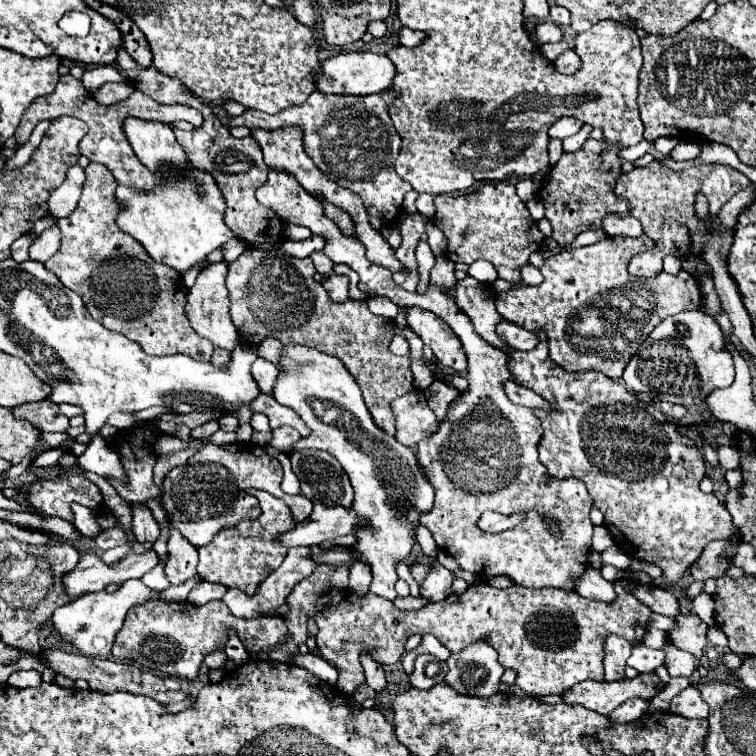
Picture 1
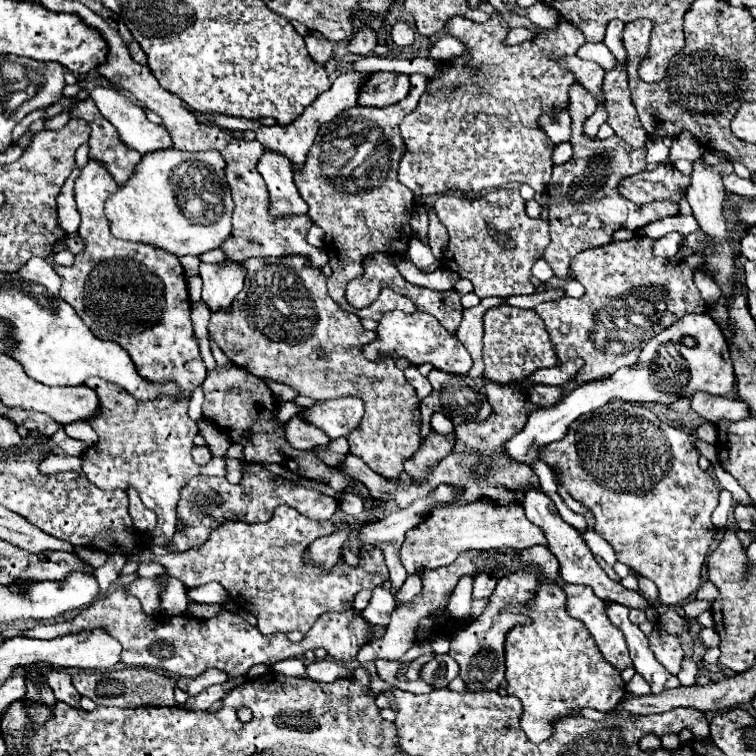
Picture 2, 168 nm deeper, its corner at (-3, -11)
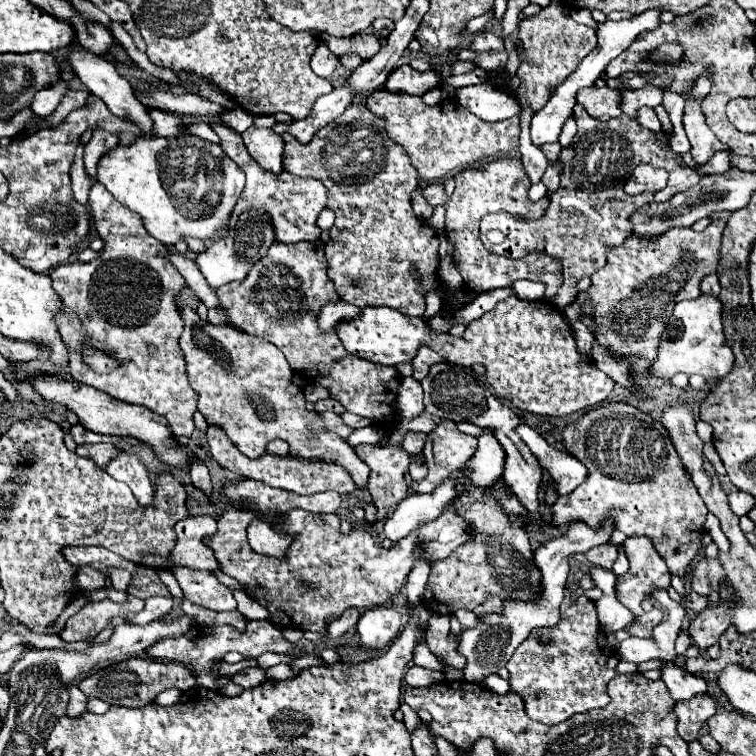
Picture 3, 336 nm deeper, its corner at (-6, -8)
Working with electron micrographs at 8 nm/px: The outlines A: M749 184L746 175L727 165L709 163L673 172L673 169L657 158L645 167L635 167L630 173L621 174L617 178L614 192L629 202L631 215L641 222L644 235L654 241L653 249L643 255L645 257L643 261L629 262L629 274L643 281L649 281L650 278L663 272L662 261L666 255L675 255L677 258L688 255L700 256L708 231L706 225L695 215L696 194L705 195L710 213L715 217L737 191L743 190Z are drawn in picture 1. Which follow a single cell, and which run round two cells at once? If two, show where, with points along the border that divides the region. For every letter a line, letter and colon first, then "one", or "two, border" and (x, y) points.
A: one

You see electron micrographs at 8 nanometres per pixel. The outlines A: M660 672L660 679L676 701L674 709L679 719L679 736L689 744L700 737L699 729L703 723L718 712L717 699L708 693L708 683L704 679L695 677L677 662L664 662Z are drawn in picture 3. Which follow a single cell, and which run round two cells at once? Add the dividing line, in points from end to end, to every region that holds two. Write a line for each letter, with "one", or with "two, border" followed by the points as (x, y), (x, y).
A: two, border (707, 693), (691, 698), (676, 702)

